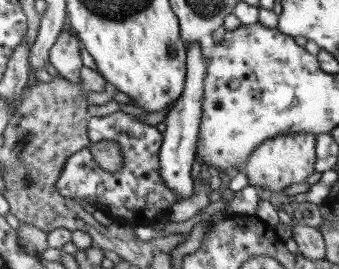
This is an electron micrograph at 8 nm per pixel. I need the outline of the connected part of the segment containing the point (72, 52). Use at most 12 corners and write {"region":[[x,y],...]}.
{"region":[[63,30],[50,51],[61,77],[81,82],[81,40]]}

